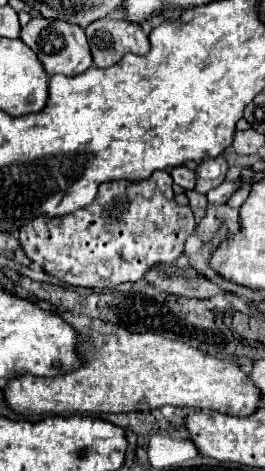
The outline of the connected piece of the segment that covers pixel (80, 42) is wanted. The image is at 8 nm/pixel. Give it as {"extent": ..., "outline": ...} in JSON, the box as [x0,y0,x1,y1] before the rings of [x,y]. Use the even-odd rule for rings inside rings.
{"extent":[20,17,92,77],"outline":[[[34,17],[34,19],[30,19],[28,25],[22,27],[20,39],[40,57],[48,75],[60,73],[60,75],[74,77],[74,75],[84,73],[92,65],[92,55],[90,55],[90,47],[88,47],[84,29],[78,25],[70,25],[70,23],[58,21],[58,19]]]}

